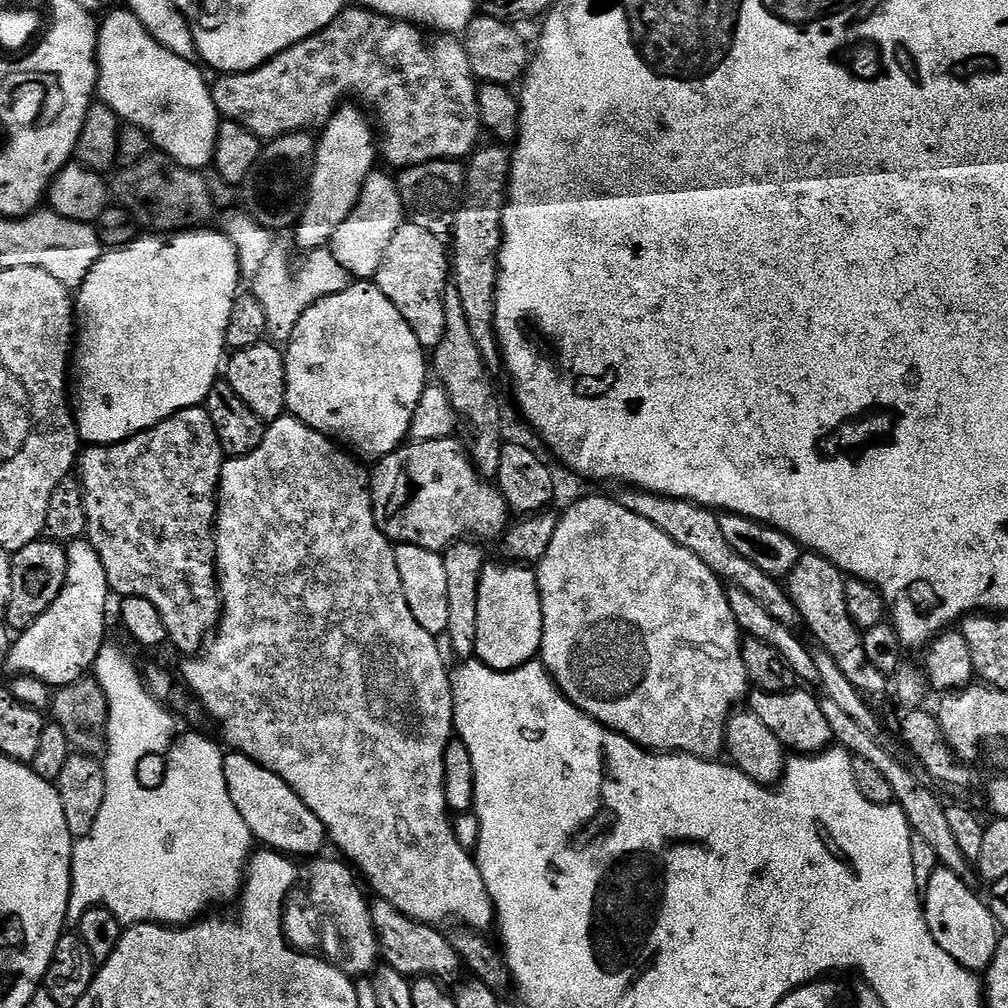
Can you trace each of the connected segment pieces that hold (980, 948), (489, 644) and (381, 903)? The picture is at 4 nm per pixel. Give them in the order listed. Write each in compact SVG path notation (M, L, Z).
M937 867L937 872L928 876L928 885L922 888L924 917L934 934L934 942L964 968L977 974L992 965L996 947L1000 945L1001 929L990 914L987 903L975 896L973 885L962 882L958 874L946 867Z
M528 566L485 567L478 586L475 659L499 672L512 672L537 659L542 642L542 602L535 571Z
M379 898L371 901L372 921L376 936L380 940L383 949L383 963L389 964L398 974L409 978L431 978L441 982L448 979L462 968L460 955L450 946L447 935L439 927L431 924L420 924L412 920L398 906Z

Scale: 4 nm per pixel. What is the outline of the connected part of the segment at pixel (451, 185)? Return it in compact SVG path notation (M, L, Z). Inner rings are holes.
M435 160L403 169L395 177L396 189L407 219L430 230L430 234L444 238L453 231L456 212L465 196L465 165L459 160Z

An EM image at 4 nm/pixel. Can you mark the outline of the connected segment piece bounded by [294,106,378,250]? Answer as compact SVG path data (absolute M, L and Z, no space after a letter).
M337 107L318 136L316 165L312 168L312 180L308 183L308 200L294 228L296 244L303 250L323 248L331 241L334 230L350 218L366 178L378 164L377 133L374 128L372 133L367 118L363 116L365 113L359 107L348 107Z

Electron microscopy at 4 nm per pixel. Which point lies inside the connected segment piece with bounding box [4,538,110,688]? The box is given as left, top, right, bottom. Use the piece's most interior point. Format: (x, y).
(61, 647)

